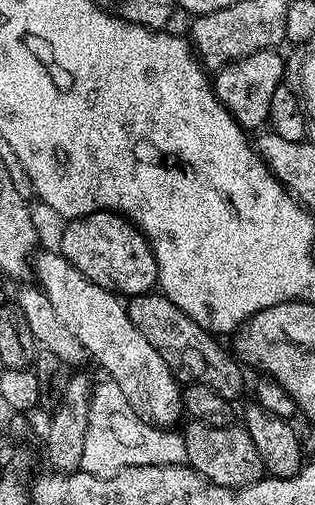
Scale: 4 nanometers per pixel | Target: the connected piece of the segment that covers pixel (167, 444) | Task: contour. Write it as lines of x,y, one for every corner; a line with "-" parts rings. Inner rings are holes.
107,378
101,379
90,398
90,426
86,426
86,447
82,449
81,469
95,476
114,476
124,468
187,465
186,442
176,430
149,424
126,402
126,394
-
176,431
176,432
172,432

